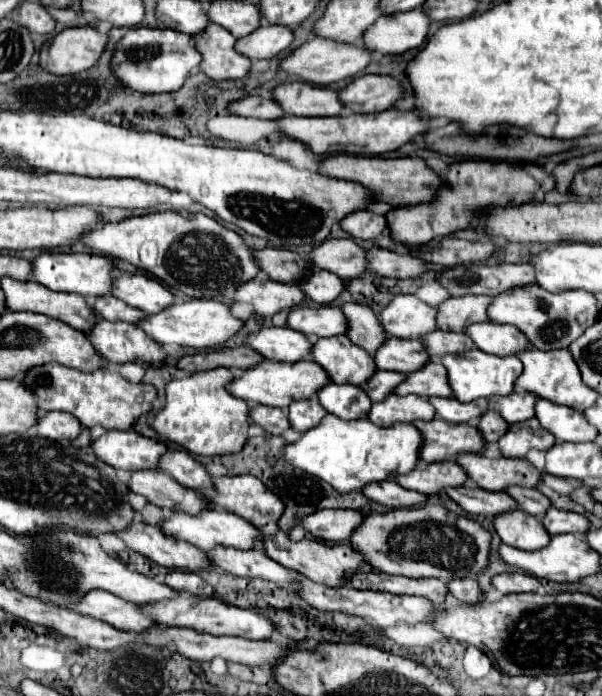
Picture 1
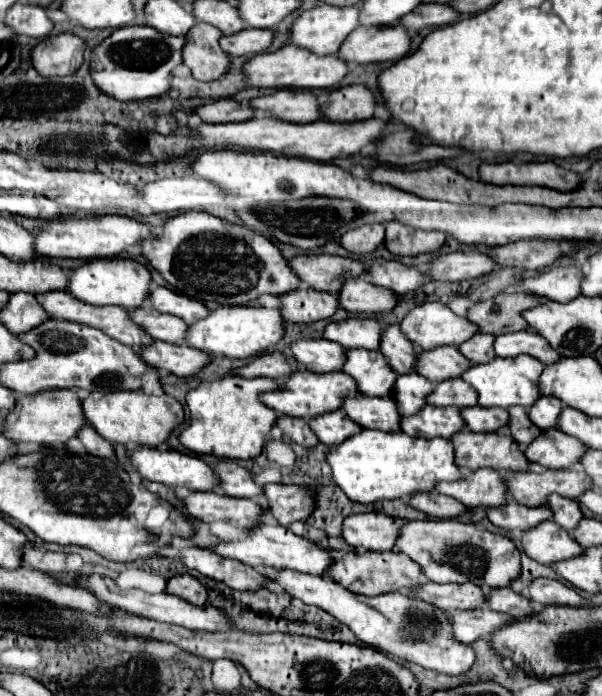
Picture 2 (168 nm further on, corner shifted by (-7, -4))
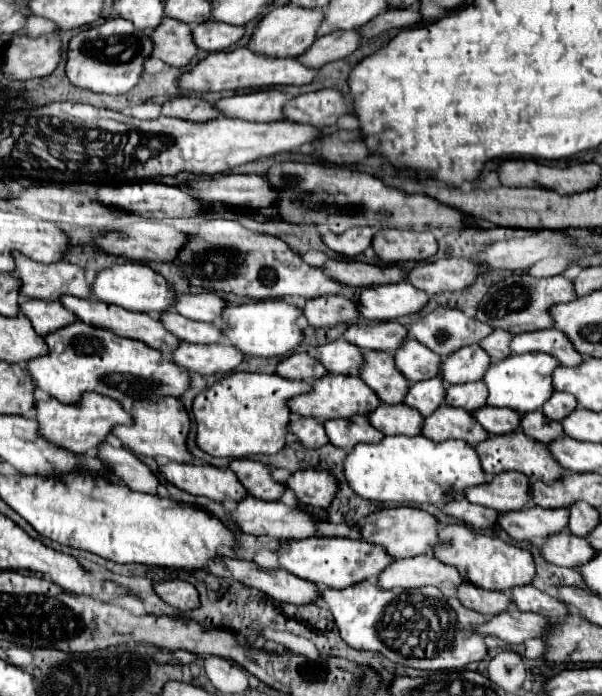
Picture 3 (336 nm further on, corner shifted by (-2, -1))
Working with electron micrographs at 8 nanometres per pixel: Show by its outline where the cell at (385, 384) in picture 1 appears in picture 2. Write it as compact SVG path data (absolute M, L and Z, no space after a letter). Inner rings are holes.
M410 372L396 378L392 396L398 404L398 412L402 416L410 416L424 406L424 396L428 396L428 392L432 392L432 382L416 372Z

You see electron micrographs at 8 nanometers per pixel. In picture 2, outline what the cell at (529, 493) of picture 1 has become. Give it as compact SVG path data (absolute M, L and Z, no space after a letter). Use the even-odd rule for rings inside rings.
M550 494L546 504L548 504L548 508L554 512L554 522L560 524L560 526L566 528L566 530L576 528L576 524L578 524L580 518L582 518L582 512L580 512L580 506L578 506L576 500Z

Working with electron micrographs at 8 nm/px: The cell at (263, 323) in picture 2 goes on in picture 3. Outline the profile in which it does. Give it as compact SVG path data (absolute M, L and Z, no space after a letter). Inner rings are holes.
M259 299L247 305L231 305L225 309L223 313L223 323L221 329L225 331L225 339L227 343L235 345L237 349L241 349L245 355L253 355L253 357L283 357L287 353L291 353L295 347L299 347L299 343L303 341L303 329L297 325L297 319L303 315L303 311L297 305L291 305L283 299Z

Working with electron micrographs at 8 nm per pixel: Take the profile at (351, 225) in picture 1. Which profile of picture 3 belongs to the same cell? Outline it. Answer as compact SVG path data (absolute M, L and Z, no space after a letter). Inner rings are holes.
M345 231L341 235L327 233L323 237L323 243L335 253L341 253L345 257L357 257L371 245L371 239L373 239L371 231L369 233L367 231Z

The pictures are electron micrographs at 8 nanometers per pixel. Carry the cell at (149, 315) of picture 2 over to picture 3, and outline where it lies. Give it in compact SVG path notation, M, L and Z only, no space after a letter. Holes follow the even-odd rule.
M167 311L161 315L163 325L187 343L221 343L225 339L223 329L217 323L201 323L181 317L177 311Z

